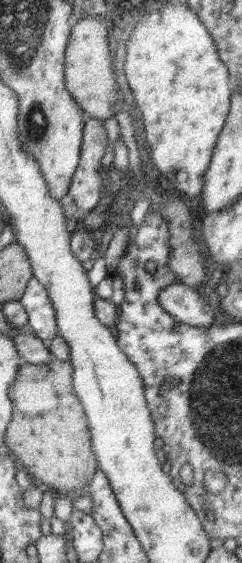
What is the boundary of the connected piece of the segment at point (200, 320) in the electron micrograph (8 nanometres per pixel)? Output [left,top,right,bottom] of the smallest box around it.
[158,281,220,327]

